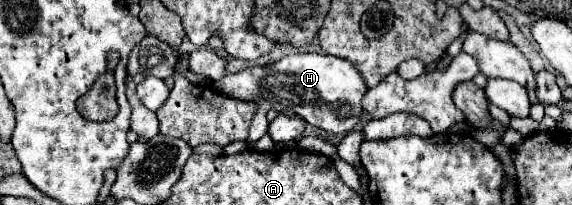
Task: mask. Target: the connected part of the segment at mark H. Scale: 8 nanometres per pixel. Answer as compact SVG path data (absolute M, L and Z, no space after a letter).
M296 53L282 57L272 65L250 65L242 71L226 75L220 81L214 81L212 85L226 97L256 105L256 115L250 123L246 145L254 145L258 139L264 137L268 125L266 113L270 109L276 113L296 109L296 113L302 111L304 119L318 123L318 129L334 135L350 133L362 115L360 99L366 93L366 85L352 63L318 53Z

